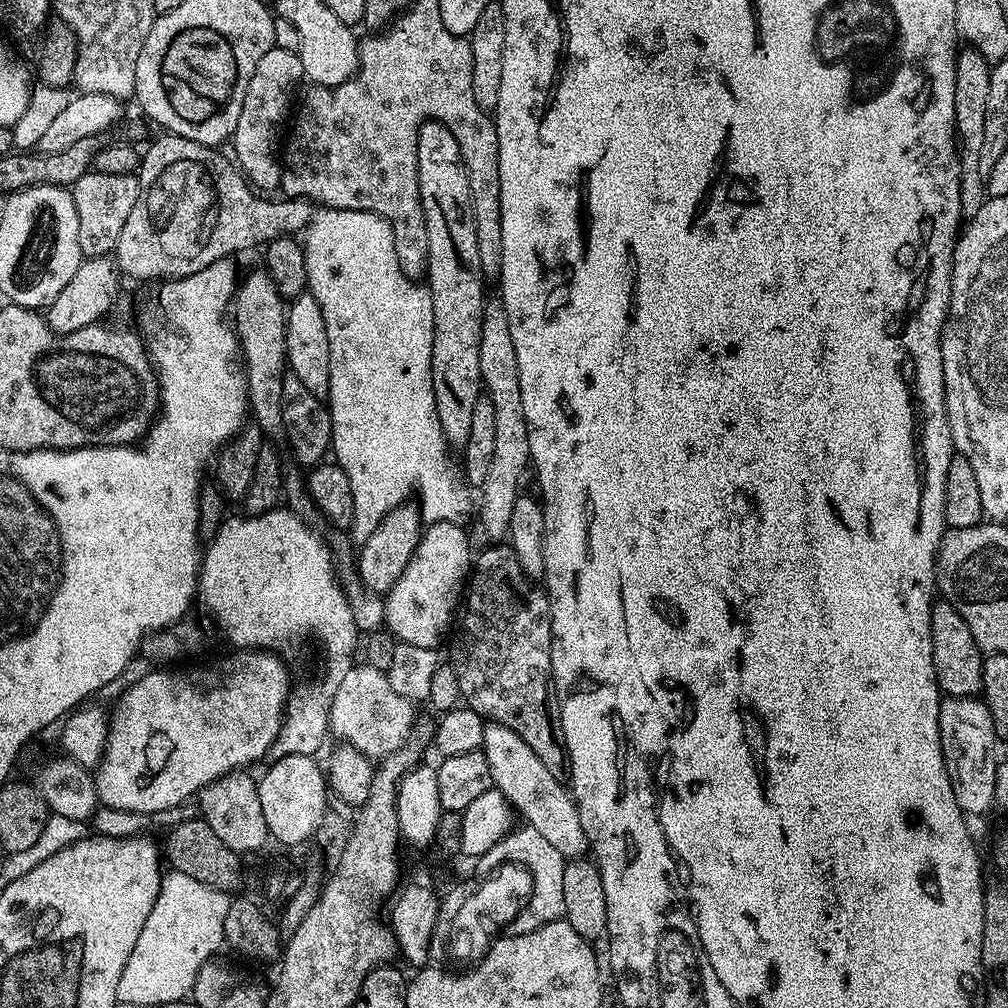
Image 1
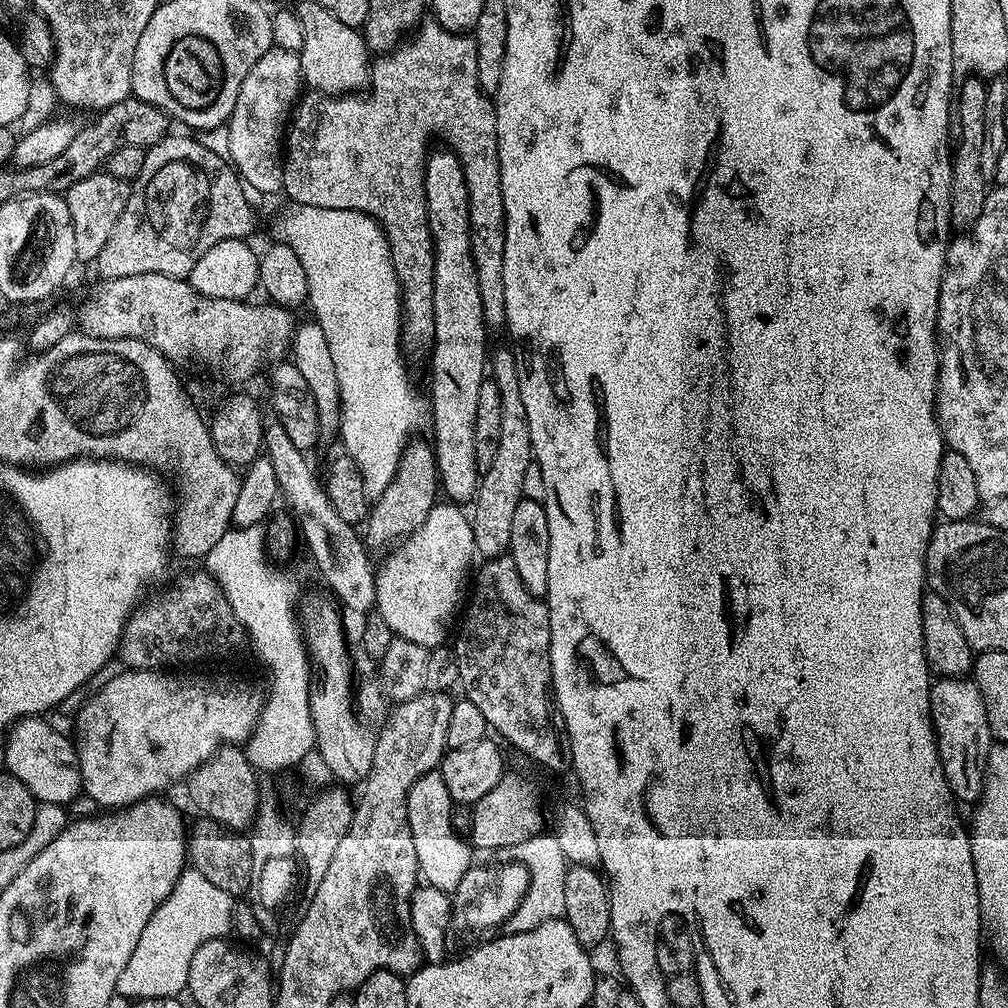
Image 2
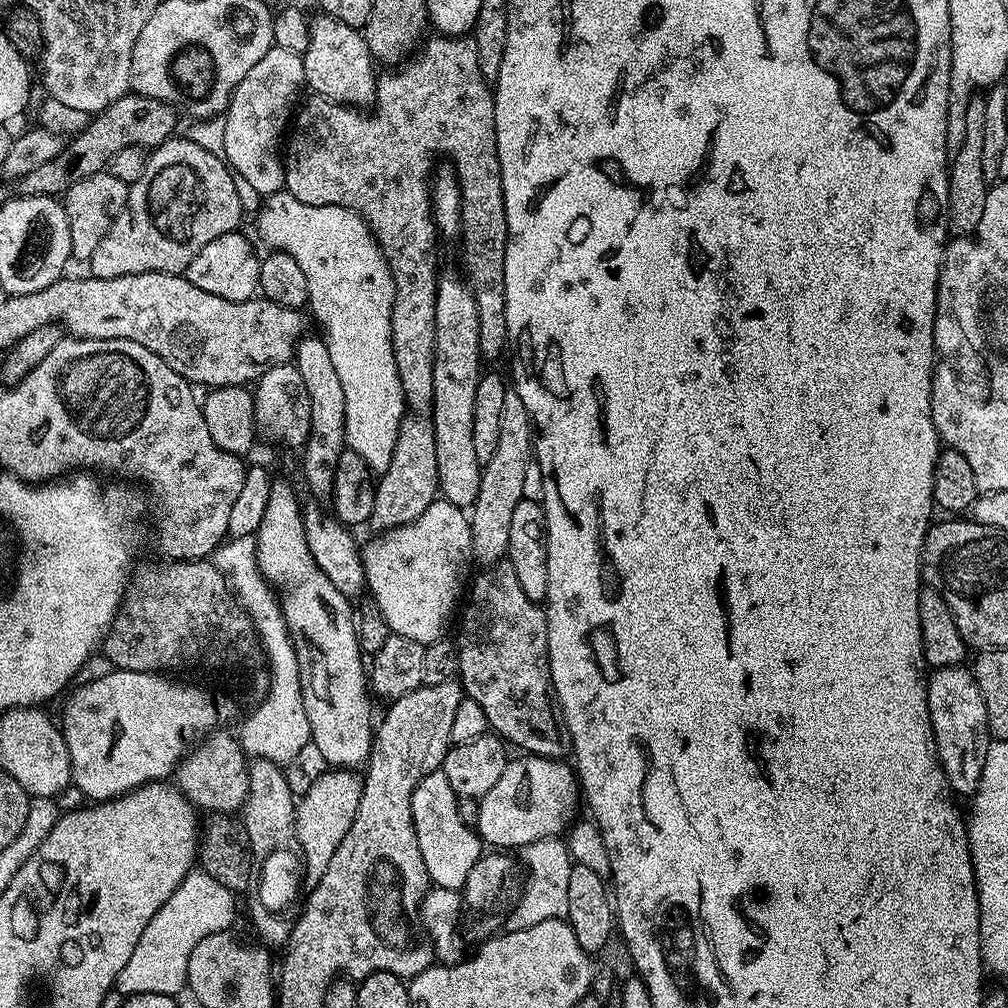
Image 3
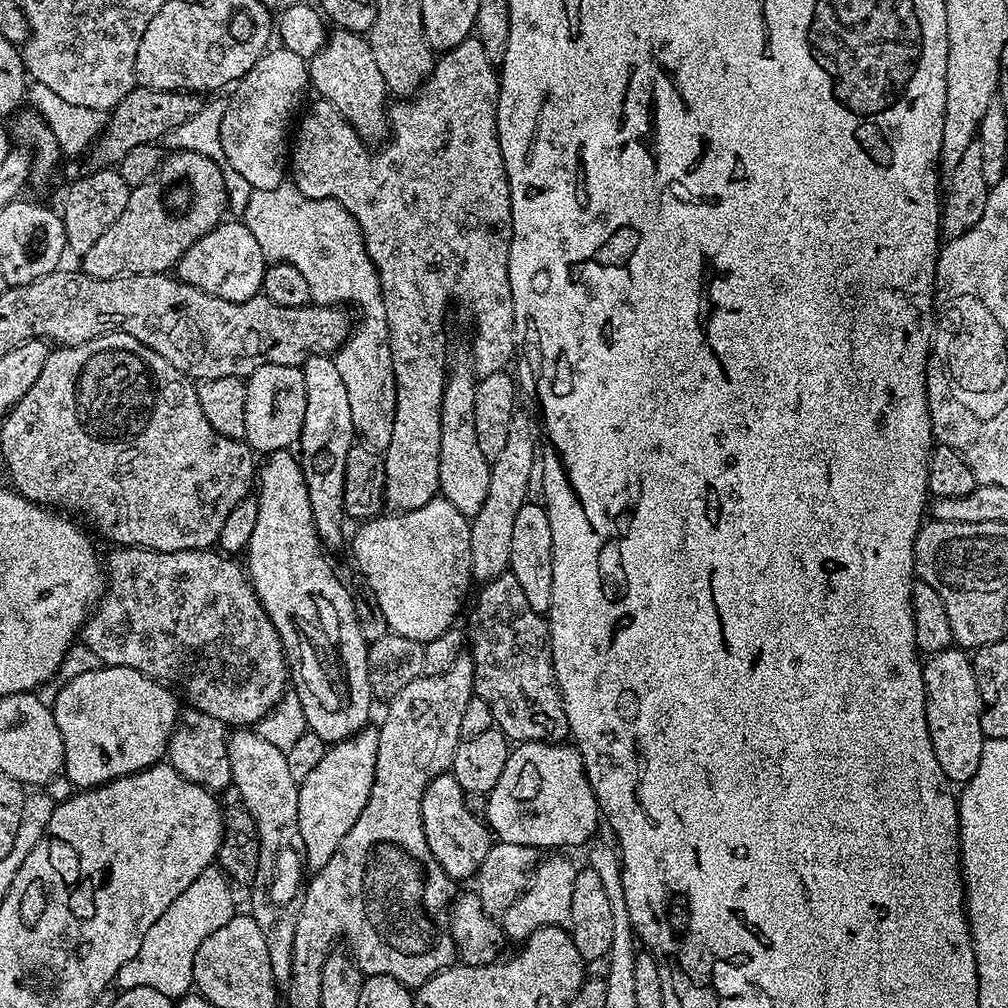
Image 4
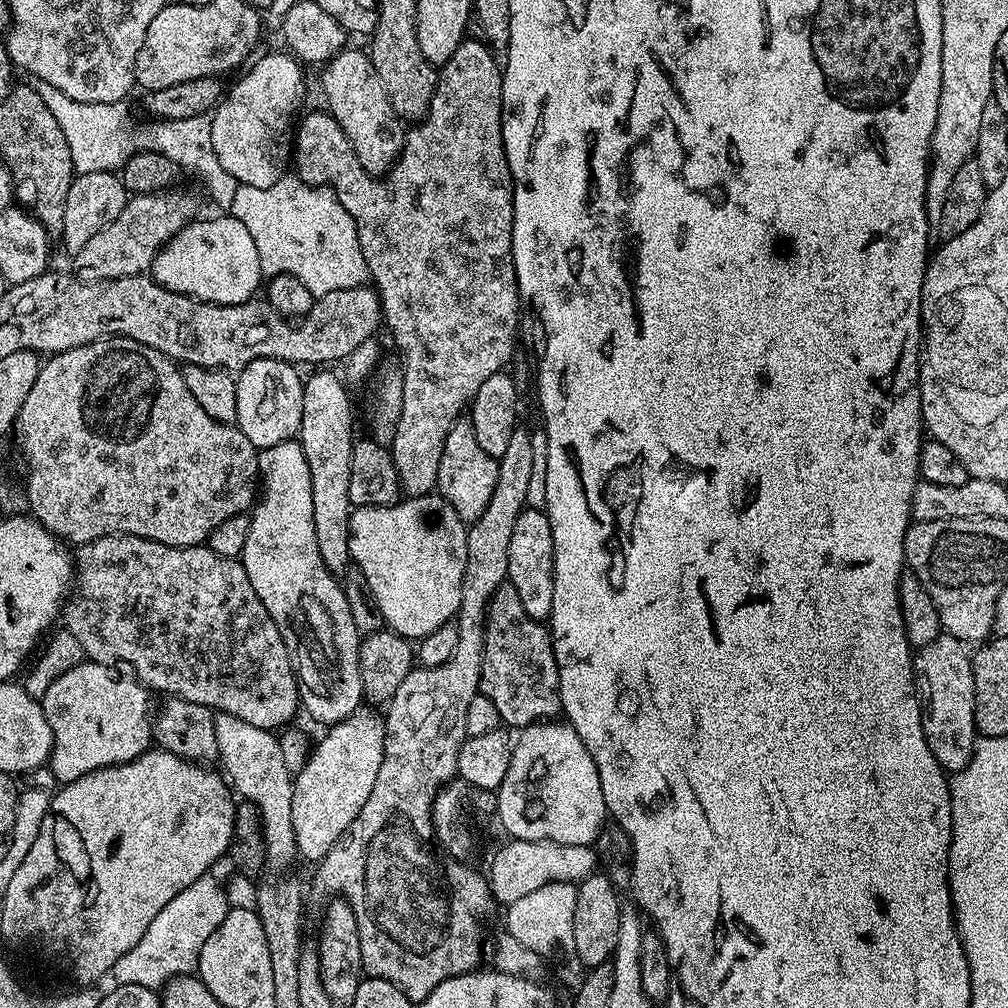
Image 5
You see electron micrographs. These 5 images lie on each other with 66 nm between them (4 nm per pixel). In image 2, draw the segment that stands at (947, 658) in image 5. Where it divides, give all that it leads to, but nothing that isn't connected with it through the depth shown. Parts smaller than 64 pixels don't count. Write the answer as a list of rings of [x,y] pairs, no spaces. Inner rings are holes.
[[[940,678],[930,694],[932,728],[940,751],[942,770],[957,801],[975,805],[984,795],[984,779],[988,773],[988,753],[994,747],[992,731],[986,718],[986,706],[975,682],[968,678]]]

